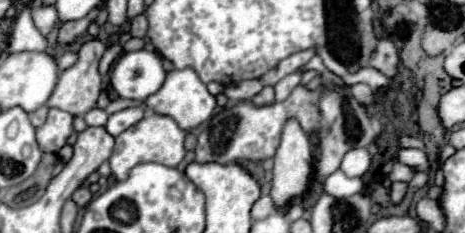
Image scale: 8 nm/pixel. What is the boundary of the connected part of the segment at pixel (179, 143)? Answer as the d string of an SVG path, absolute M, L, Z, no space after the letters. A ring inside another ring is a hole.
M161 114L145 116L135 126L131 126L129 130L125 130L123 134L119 134L115 138L115 148L113 148L113 154L109 158L113 176L117 180L125 180L129 170L135 168L137 164L143 164L143 162L157 162L157 164L175 168L185 158L183 142L185 142L187 134L189 132L179 128L179 124L173 118L169 118L169 116L161 116Z

